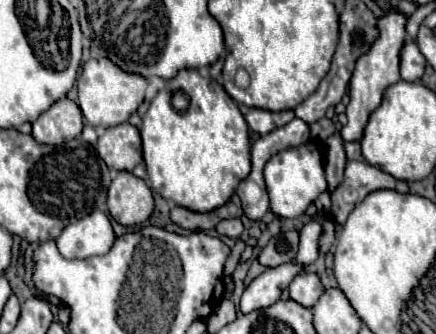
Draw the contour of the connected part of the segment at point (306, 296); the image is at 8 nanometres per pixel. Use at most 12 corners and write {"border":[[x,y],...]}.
{"border":[[317,274],[295,276],[289,296],[305,308],[319,300],[323,288]]}

